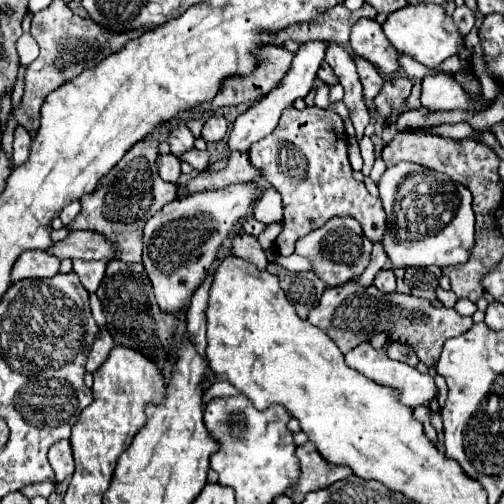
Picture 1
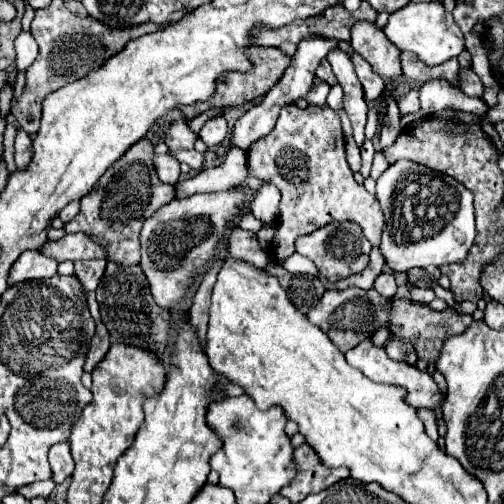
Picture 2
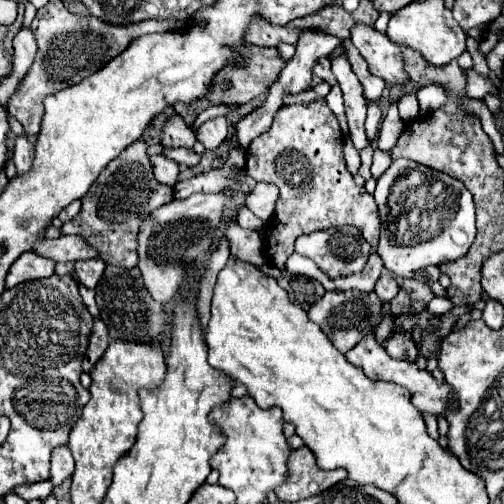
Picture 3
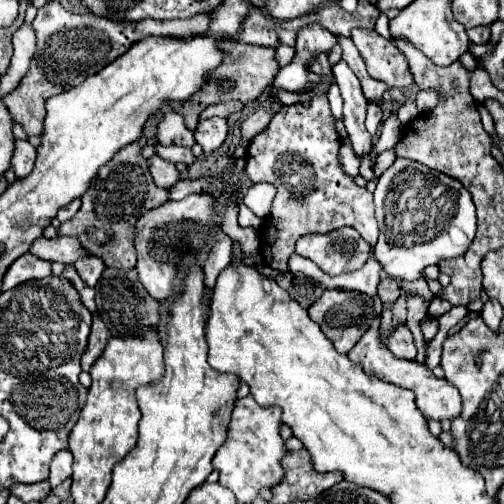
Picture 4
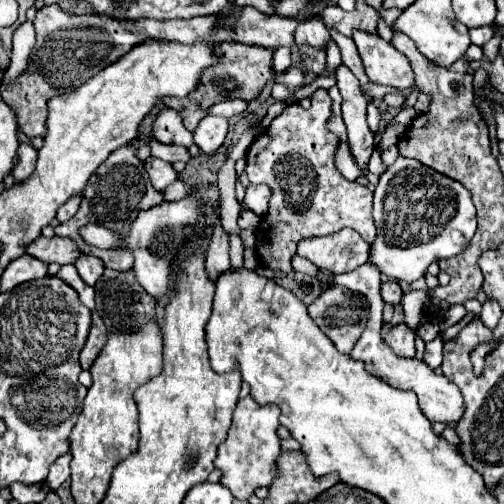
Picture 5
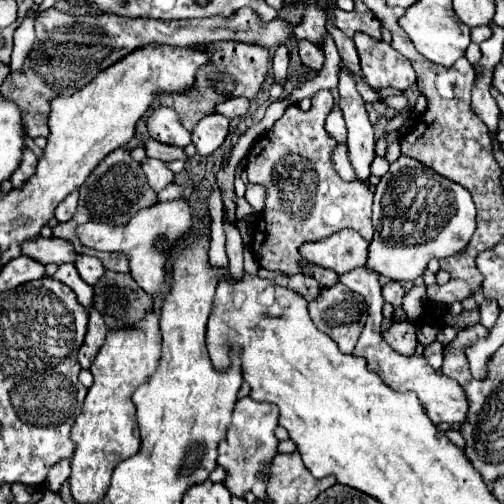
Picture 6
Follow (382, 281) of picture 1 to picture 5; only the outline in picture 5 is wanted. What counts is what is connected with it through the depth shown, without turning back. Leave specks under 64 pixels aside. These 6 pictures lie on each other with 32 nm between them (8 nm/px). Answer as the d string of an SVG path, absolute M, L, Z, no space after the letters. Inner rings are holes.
M384 282L382 284L382 298L388 302L388 304L400 304L400 298L402 298L402 288L400 288L400 284L398 282Z

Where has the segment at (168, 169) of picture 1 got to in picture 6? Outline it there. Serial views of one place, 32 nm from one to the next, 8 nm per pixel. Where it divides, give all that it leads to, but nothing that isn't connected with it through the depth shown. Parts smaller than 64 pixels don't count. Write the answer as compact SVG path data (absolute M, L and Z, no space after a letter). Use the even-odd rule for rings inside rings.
M142 160L140 164L142 164L146 180L154 192L160 192L162 188L166 188L174 178L174 172L168 170L166 164L160 160Z

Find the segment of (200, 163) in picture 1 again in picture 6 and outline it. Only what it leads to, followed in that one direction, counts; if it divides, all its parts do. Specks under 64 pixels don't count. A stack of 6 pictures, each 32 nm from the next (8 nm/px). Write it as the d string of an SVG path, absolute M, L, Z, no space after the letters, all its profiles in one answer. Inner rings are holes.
M148 138L148 140L144 142L144 150L146 150L146 156L148 156L148 158L156 158L156 160L162 160L162 162L186 160L186 154L184 154L182 148L172 148L172 146L160 144L160 142L156 142L154 138Z

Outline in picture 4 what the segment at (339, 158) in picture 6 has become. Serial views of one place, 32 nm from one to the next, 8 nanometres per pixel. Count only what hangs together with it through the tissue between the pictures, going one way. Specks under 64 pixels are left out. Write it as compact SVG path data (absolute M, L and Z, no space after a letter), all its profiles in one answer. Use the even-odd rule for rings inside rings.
M342 140L342 146L340 146L340 166L344 168L344 174L346 176L350 176L350 178L356 178L360 172L360 158L354 154L354 150L352 150L352 146L346 142L346 140Z

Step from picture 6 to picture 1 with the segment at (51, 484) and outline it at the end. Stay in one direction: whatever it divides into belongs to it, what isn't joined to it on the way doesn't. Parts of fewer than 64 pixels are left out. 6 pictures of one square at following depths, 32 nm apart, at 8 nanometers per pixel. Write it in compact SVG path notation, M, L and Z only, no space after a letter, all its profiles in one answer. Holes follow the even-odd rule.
M68 440L56 442L50 452L48 452L50 466L56 474L56 482L62 482L66 476L72 476L74 472L74 458L72 458L72 448Z

